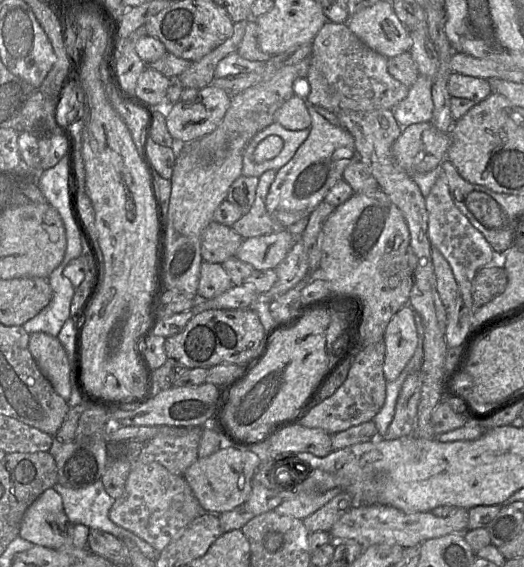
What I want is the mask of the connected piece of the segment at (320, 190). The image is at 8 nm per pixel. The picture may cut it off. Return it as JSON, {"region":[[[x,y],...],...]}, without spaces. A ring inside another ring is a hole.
{"region":[[[311,103],[306,105],[312,118],[310,133],[292,159],[276,171],[265,200],[267,212],[285,227],[308,217],[324,201],[330,188],[343,179],[344,169],[356,158],[352,135],[342,126],[331,124]]]}

